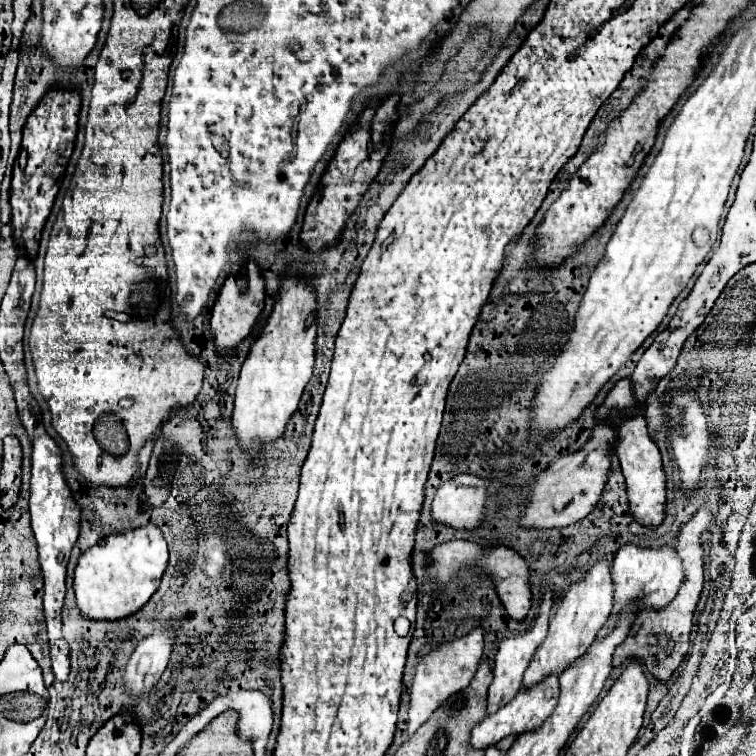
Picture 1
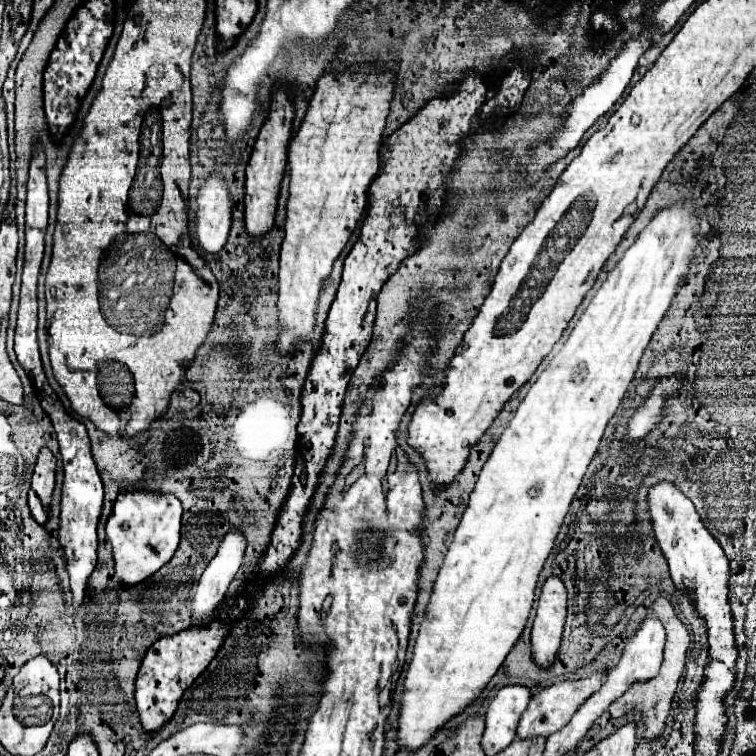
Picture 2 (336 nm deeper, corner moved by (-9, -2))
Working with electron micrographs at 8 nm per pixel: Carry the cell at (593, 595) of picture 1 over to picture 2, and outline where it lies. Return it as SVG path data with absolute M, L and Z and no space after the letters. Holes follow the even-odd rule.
M598 671L586 679L578 679L578 681L562 681L562 683L554 683L542 691L538 691L530 703L528 709L524 711L520 723L518 723L518 737L520 739L536 739L536 737L550 737L552 733L560 731L566 723L570 723L572 715L578 711L578 707L582 703L586 703L586 699L590 695L594 695L598 691L598 687L602 687L602 679L606 677L606 673Z

